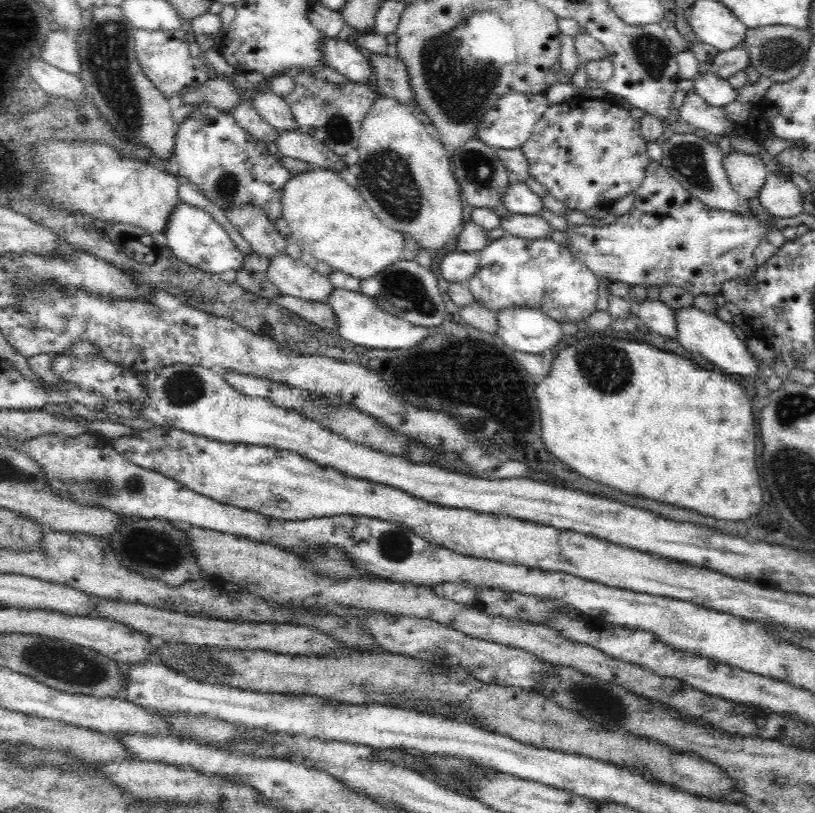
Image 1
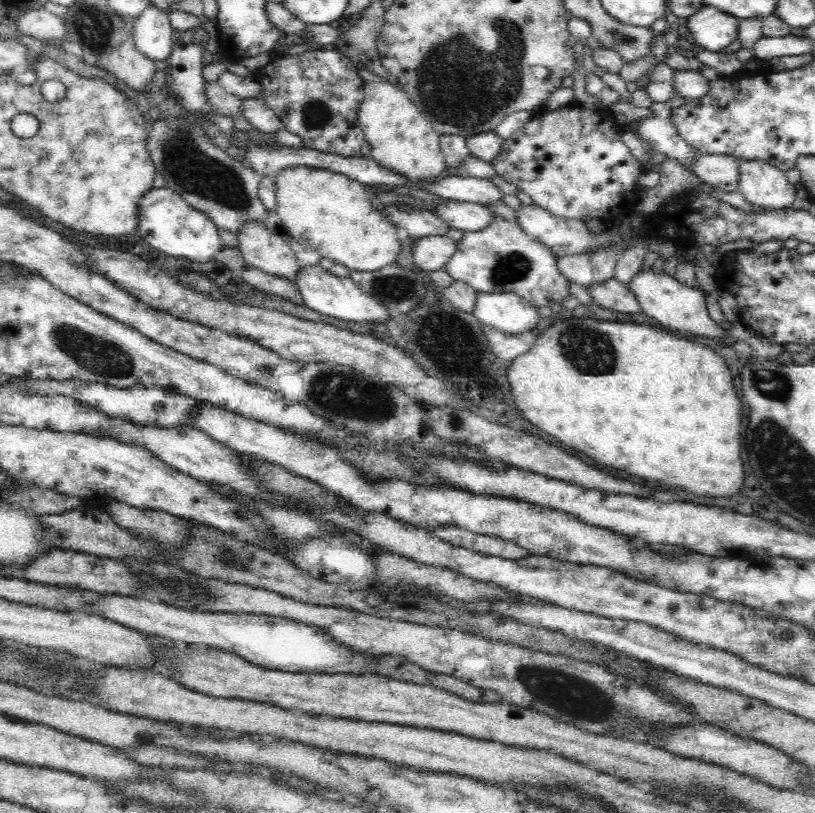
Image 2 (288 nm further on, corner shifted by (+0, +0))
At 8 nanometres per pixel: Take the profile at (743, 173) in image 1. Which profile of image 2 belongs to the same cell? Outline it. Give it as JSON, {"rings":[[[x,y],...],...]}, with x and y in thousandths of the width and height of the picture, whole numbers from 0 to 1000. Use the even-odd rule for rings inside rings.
{"rings":[[[866,189],[859,192],[847,207],[859,224],[871,226],[874,231],[883,231],[886,236],[903,236],[908,219],[908,199],[901,192],[891,189]]]}

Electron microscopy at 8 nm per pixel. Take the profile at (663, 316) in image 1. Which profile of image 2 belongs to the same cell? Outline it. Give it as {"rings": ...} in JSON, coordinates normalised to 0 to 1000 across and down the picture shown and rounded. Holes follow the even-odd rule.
{"rings":[[[756,342],[744,347],[731,347],[721,352],[721,359],[726,364],[726,371],[739,379],[766,384],[766,386],[788,384],[785,371],[780,369],[780,362],[775,362],[775,357],[768,349],[758,347]]]}

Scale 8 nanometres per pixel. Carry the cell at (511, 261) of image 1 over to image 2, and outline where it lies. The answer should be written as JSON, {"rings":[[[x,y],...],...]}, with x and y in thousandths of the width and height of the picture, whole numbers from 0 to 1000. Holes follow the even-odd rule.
{"rings":[[[613,266],[606,268],[594,283],[569,285],[567,295],[560,300],[560,312],[555,312],[545,332],[557,342],[557,347],[569,347],[587,362],[631,359],[658,379],[690,374],[690,369],[699,364],[699,344],[687,335],[685,317],[677,308],[650,293],[640,280],[636,280],[636,276],[628,276]]]}

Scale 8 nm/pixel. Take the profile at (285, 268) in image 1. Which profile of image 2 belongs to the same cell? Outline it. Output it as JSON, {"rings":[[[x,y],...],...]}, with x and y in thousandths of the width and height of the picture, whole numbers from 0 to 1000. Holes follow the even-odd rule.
{"rings":[[[324,273],[299,276],[290,290],[302,330],[317,330],[319,335],[361,347],[368,327],[363,325],[361,303],[346,290],[334,288]]]}

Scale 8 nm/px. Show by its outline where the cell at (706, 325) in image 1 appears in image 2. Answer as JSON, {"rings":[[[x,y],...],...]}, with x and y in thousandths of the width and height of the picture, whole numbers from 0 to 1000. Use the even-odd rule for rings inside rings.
{"rings":[[[800,330],[785,332],[771,349],[768,349],[775,362],[780,362],[780,369],[785,371],[785,379],[793,389],[802,391],[807,399],[812,399],[822,408],[847,408],[854,413],[866,413],[866,416],[886,416],[888,406],[869,389],[866,381],[866,362],[856,354],[847,354],[842,349],[834,349],[822,337],[805,337]]]}

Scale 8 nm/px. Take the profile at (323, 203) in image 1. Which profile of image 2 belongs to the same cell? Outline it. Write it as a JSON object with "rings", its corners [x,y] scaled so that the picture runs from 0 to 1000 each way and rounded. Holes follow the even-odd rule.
{"rings":[[[373,204],[348,207],[339,219],[339,261],[348,283],[366,300],[380,300],[395,317],[422,325],[427,332],[459,335],[483,325],[493,300],[488,283],[456,253],[447,231],[447,226],[429,216],[405,209]]]}

